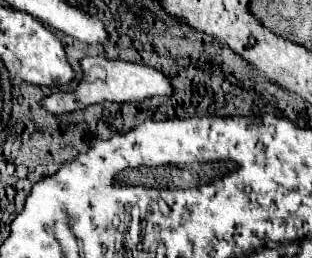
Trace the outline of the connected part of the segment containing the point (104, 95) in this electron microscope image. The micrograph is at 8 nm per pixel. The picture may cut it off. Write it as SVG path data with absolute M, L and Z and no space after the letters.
M86 57L80 63L82 63L84 79L80 81L78 89L74 93L54 93L54 95L46 97L44 99L46 111L50 111L54 115L62 115L62 113L84 109L88 105L102 103L102 101L136 103L142 99L150 99L154 95L162 95L162 97L174 95L174 89L170 85L168 77L154 67L140 65L140 63L126 63L126 61L110 61L106 57Z

